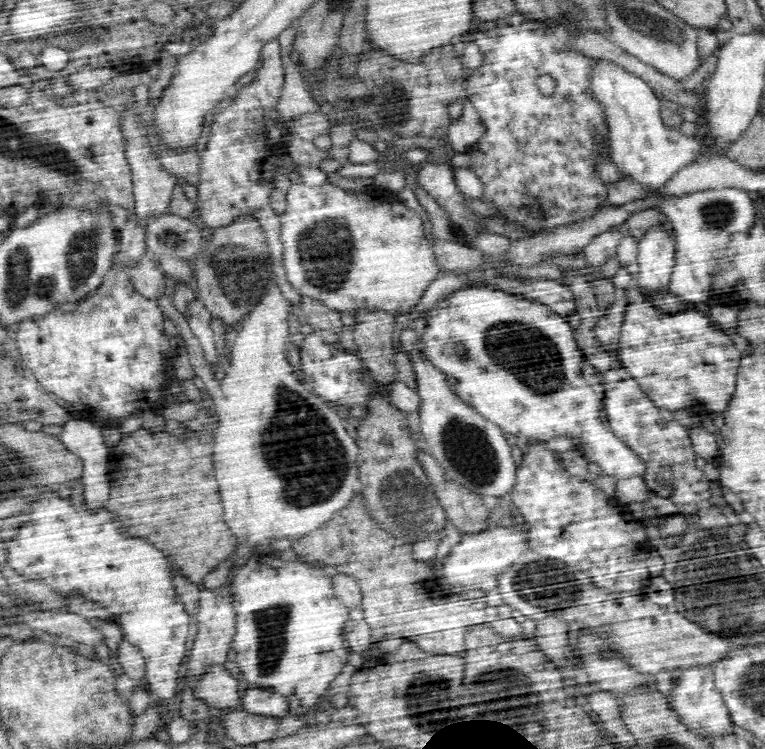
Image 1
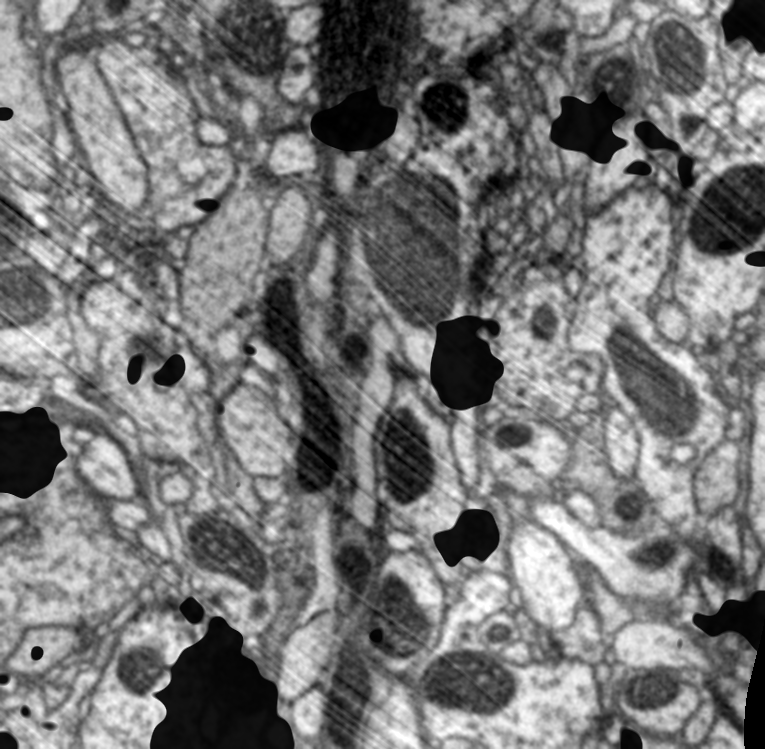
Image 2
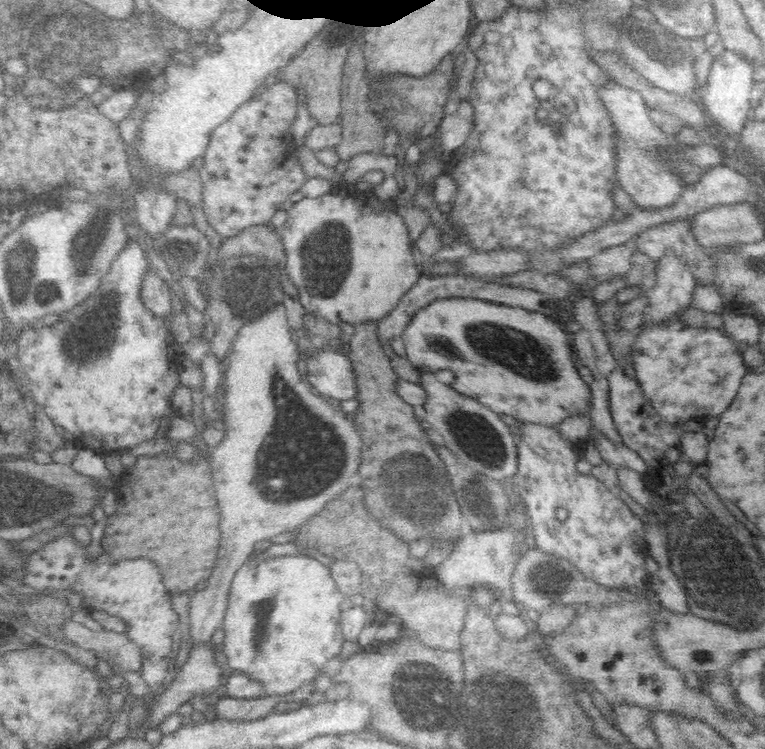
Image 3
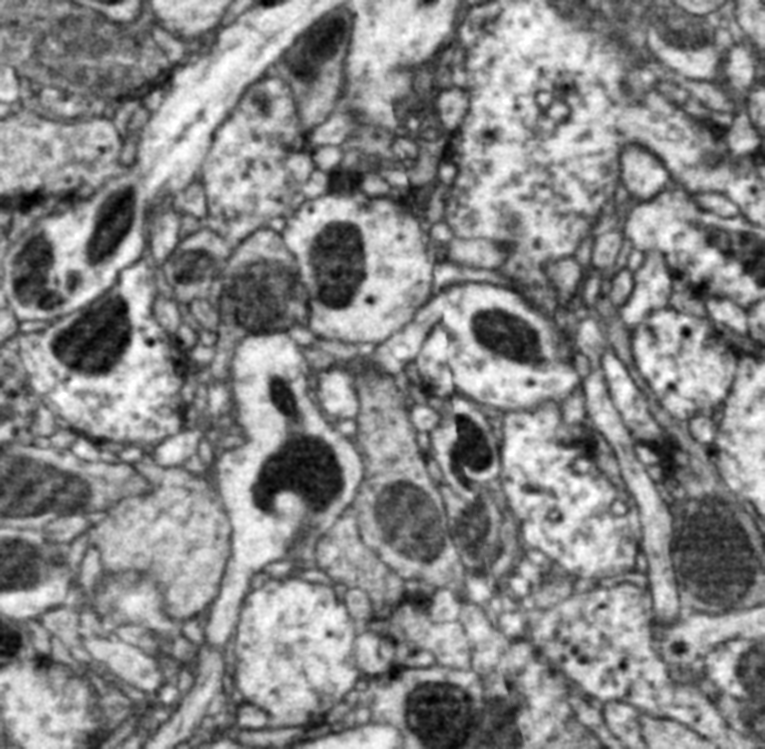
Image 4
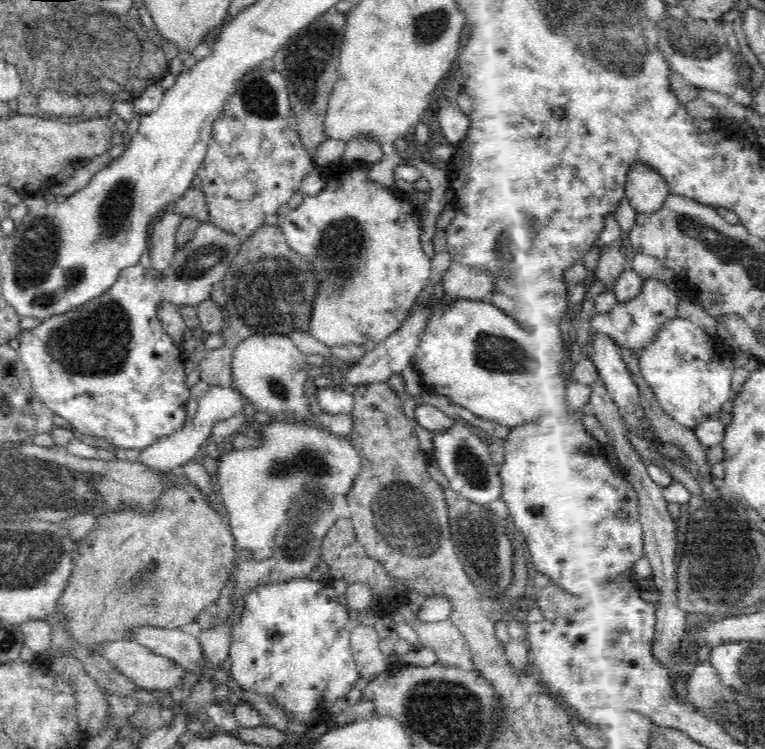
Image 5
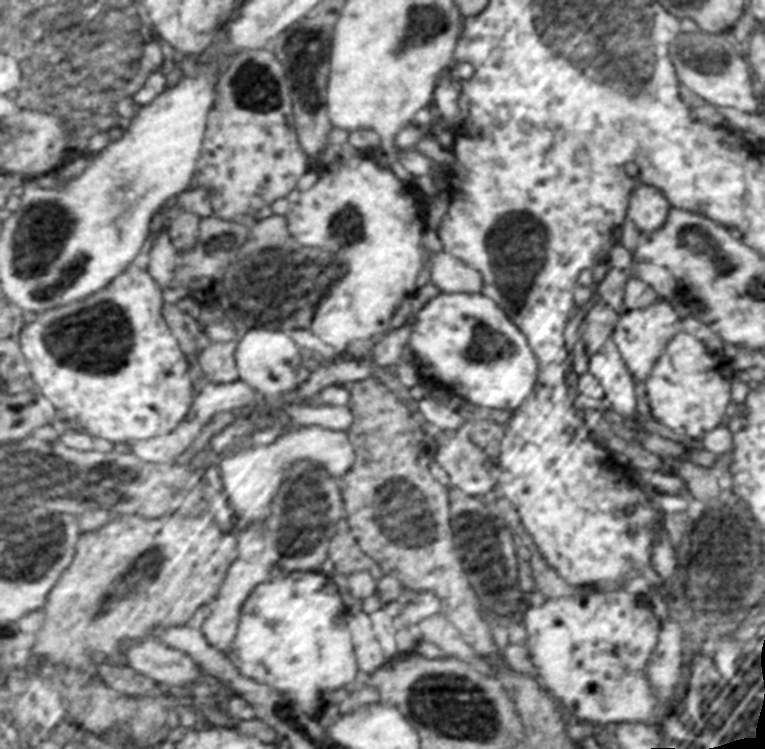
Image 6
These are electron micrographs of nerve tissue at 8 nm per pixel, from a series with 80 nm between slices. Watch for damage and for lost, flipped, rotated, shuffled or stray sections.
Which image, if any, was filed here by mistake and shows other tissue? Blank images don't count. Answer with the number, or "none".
2

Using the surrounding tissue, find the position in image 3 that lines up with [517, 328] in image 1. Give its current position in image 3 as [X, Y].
[504, 328]

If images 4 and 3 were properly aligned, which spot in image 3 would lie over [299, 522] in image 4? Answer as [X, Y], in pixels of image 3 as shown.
[292, 502]

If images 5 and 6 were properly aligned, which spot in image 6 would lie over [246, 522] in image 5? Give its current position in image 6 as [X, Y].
[245, 513]

